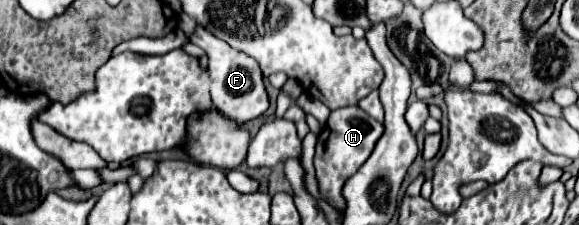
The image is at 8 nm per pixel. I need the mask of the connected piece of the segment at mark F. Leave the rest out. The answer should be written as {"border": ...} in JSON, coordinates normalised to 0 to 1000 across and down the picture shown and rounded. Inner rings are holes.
{"border":[[[339,111],[339,147],[328,173],[335,200],[349,209],[359,236],[359,307],[366,351],[366,467],[387,502],[387,520],[401,520],[401,538],[415,538],[415,556],[449,520],[463,484],[463,422],[453,369],[453,316],[446,280],[425,236],[401,218],[394,191],[380,182],[366,147],[359,147],[349,111]]]}

